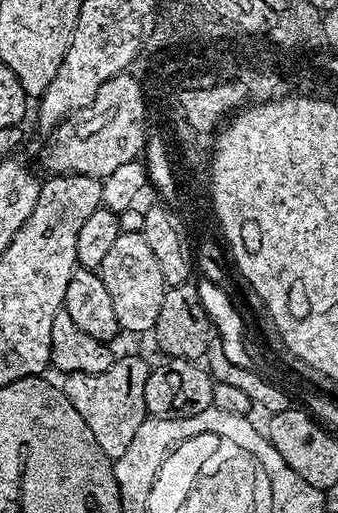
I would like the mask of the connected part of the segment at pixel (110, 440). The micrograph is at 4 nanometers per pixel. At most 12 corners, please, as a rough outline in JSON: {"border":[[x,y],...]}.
{"border":[[120,356],[61,388],[109,458],[149,415],[152,366]]}

